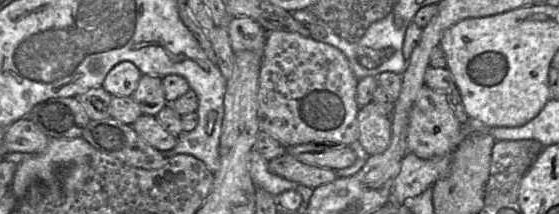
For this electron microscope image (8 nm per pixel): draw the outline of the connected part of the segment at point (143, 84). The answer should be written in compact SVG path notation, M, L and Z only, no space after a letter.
M142 74L131 95L139 105L142 114L156 116L167 104L162 77Z

